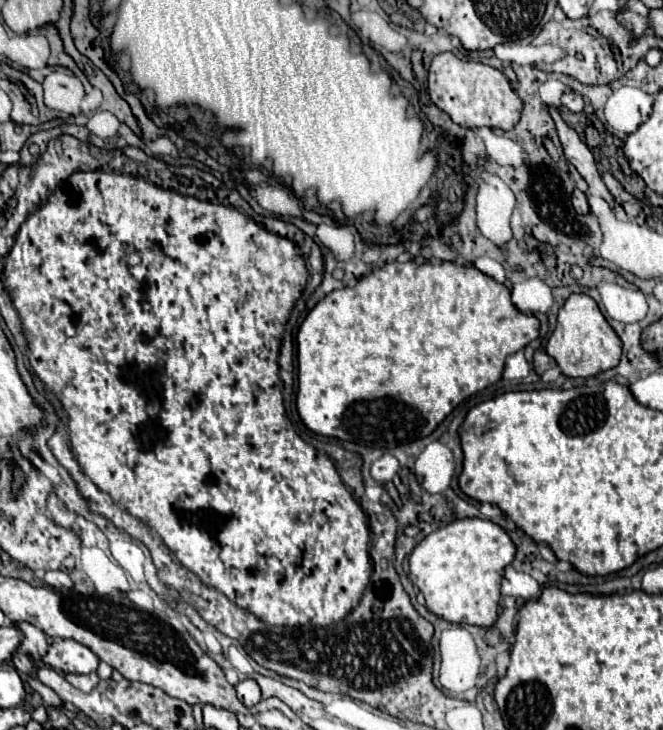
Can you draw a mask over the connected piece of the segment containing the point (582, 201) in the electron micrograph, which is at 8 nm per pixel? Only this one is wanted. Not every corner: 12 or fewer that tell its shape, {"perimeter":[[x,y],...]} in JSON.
{"perimeter":[[580,189],[572,193],[572,205],[576,213],[586,215],[588,201]]}

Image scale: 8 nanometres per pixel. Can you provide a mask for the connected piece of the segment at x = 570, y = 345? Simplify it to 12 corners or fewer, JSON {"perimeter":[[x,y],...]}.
{"perimeter":[[570,295],[546,353],[572,379],[616,367],[622,341],[598,303]]}

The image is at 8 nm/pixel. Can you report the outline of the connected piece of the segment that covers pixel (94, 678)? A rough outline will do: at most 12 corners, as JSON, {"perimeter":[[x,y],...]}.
{"perimeter":[[96,673],[88,675],[64,675],[70,685],[76,689],[92,689],[98,683]]}

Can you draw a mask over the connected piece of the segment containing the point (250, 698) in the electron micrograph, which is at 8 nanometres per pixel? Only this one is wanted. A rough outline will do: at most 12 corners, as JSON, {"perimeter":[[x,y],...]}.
{"perimeter":[[254,679],[236,685],[238,699],[252,707],[260,697],[260,687]]}

